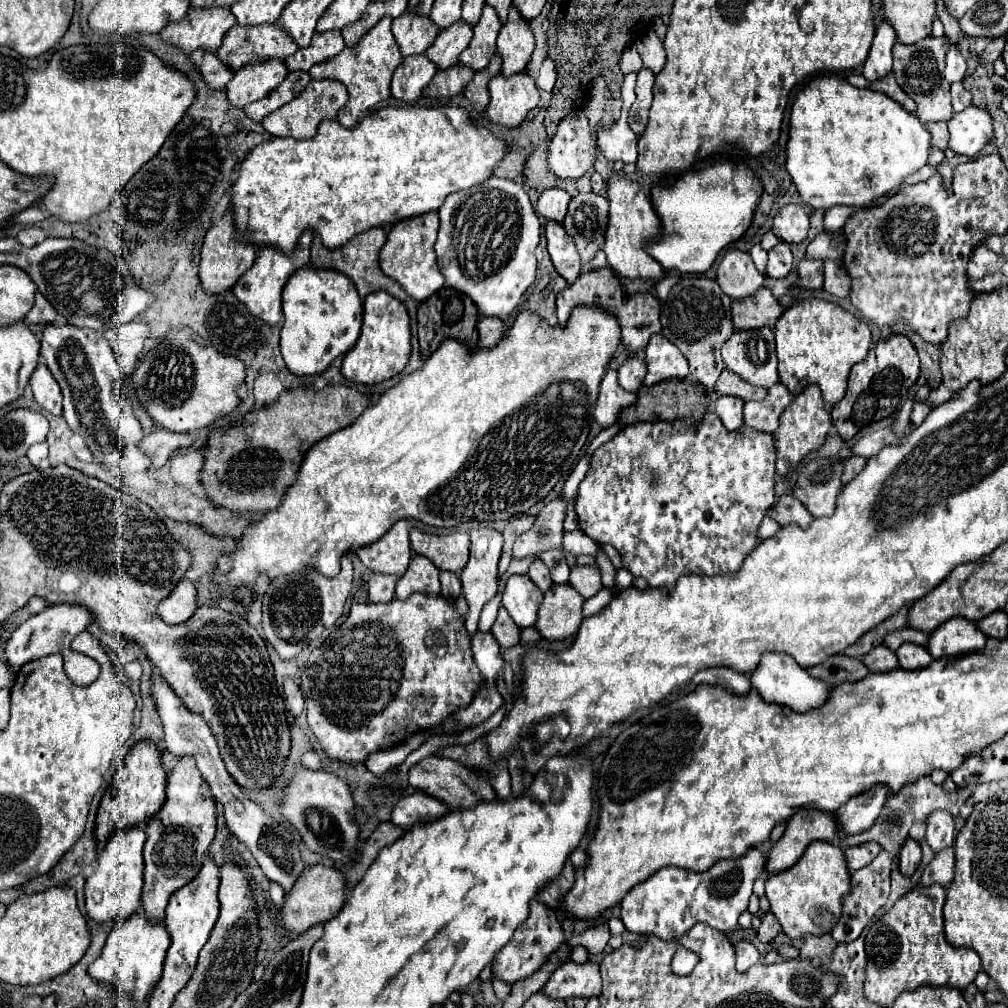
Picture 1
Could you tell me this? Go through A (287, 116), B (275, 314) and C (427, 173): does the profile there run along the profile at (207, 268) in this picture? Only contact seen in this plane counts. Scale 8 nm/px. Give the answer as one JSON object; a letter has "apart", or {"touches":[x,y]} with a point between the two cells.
{"A":"apart","B":{"touches":[248,269]},"C":{"touches":[234,223]}}

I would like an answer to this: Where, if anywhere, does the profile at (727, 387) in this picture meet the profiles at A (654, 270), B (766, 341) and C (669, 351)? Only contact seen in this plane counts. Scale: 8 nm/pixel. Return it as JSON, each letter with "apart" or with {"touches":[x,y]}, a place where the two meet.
{"A":"apart","B":{"touches":[744,379]},"C":"apart"}

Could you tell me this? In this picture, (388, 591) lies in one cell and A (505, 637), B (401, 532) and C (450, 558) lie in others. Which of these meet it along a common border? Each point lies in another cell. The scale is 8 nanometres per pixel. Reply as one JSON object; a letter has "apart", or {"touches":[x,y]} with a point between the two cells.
{"A":"apart","B":{"touches":[386,573]},"C":"apart"}

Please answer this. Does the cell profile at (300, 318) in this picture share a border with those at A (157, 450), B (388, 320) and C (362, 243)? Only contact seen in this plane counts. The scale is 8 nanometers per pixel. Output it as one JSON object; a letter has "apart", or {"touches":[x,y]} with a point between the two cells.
{"A":"apart","B":{"touches":[360,329]},"C":{"touches":[343,275]}}

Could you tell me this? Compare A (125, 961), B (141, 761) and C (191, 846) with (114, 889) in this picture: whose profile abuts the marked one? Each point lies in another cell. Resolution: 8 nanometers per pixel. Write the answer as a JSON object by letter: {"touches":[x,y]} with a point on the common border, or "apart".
{"A":{"touches":[127,916]},"B":{"touches":[118,829]},"C":{"touches":[143,867]}}

